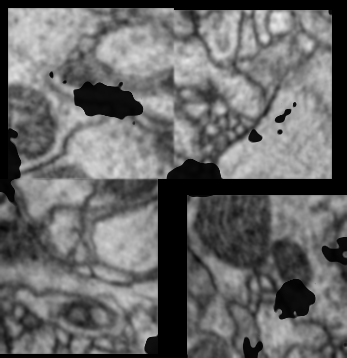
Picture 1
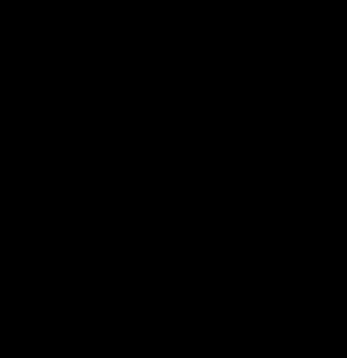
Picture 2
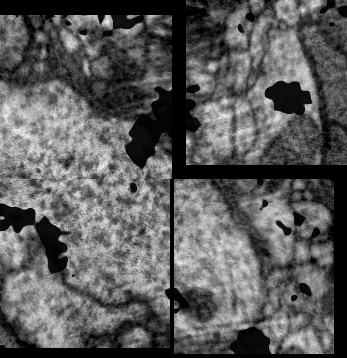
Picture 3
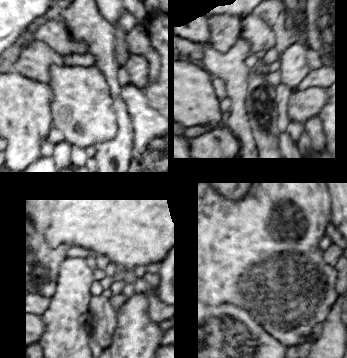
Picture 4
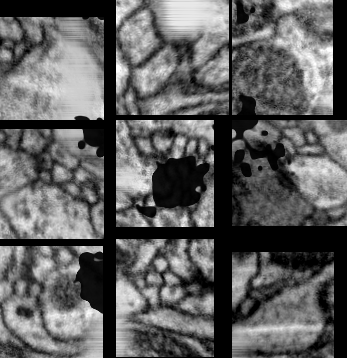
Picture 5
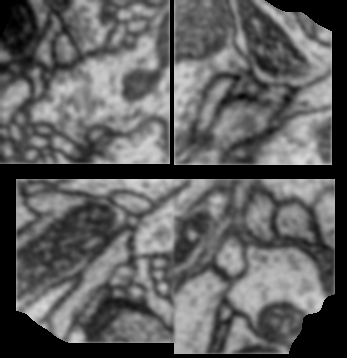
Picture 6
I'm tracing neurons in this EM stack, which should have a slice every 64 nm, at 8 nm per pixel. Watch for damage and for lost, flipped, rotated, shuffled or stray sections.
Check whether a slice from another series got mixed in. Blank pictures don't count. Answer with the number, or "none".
3

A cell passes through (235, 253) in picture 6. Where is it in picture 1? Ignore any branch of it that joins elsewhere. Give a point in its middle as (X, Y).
(64, 234)

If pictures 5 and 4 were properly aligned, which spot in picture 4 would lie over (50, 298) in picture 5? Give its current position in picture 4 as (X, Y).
(94, 146)

